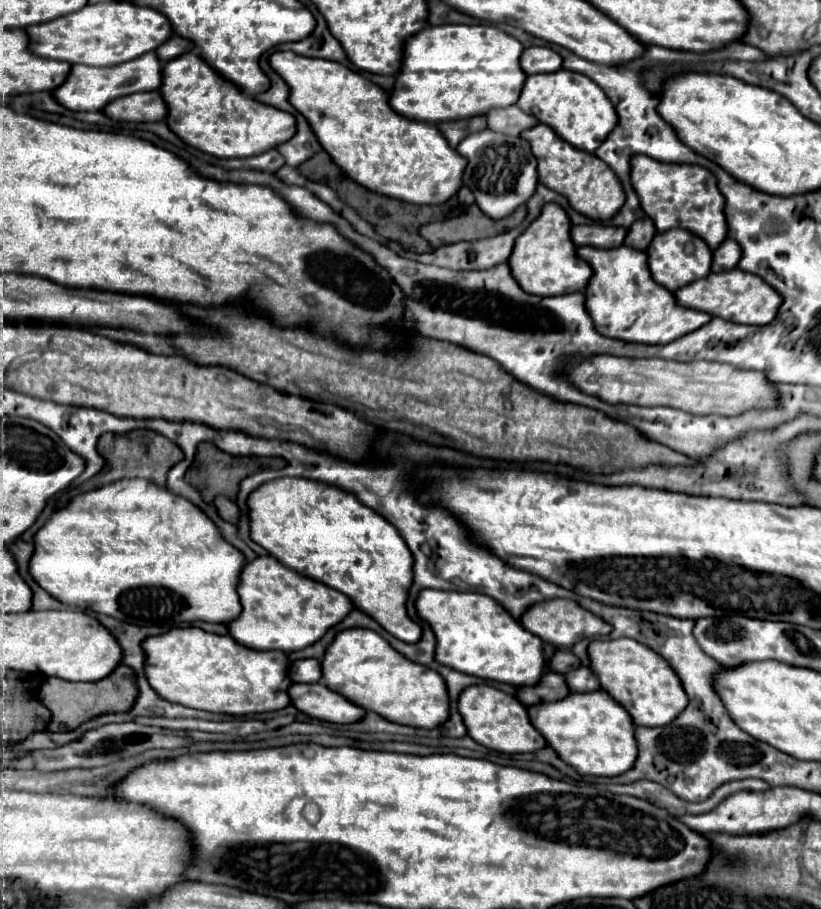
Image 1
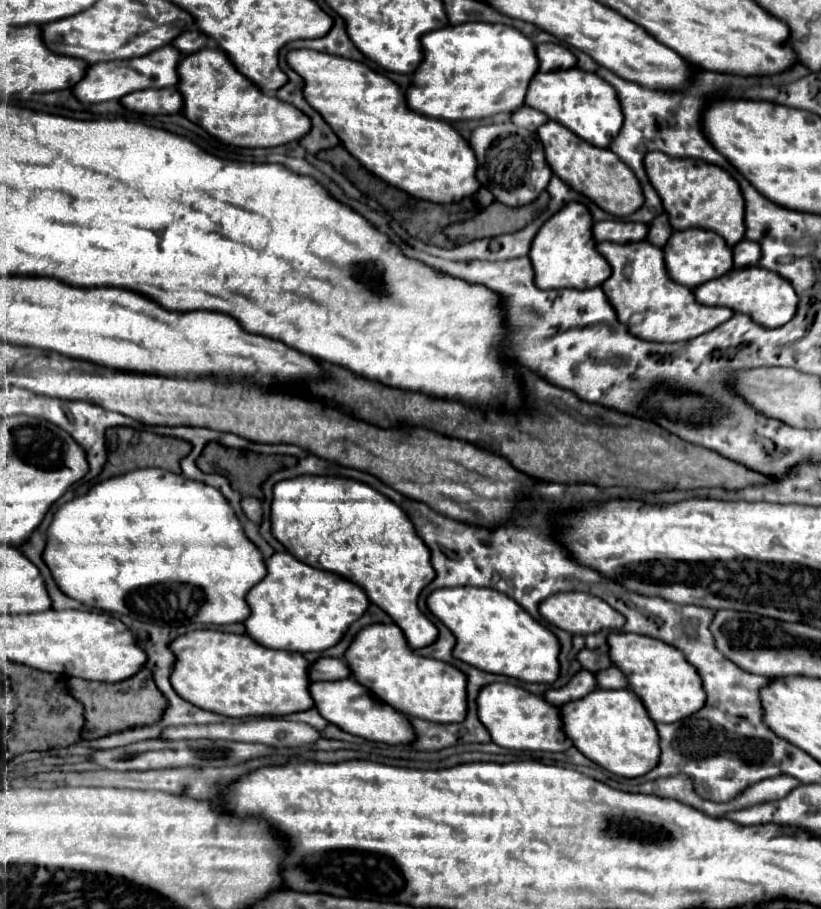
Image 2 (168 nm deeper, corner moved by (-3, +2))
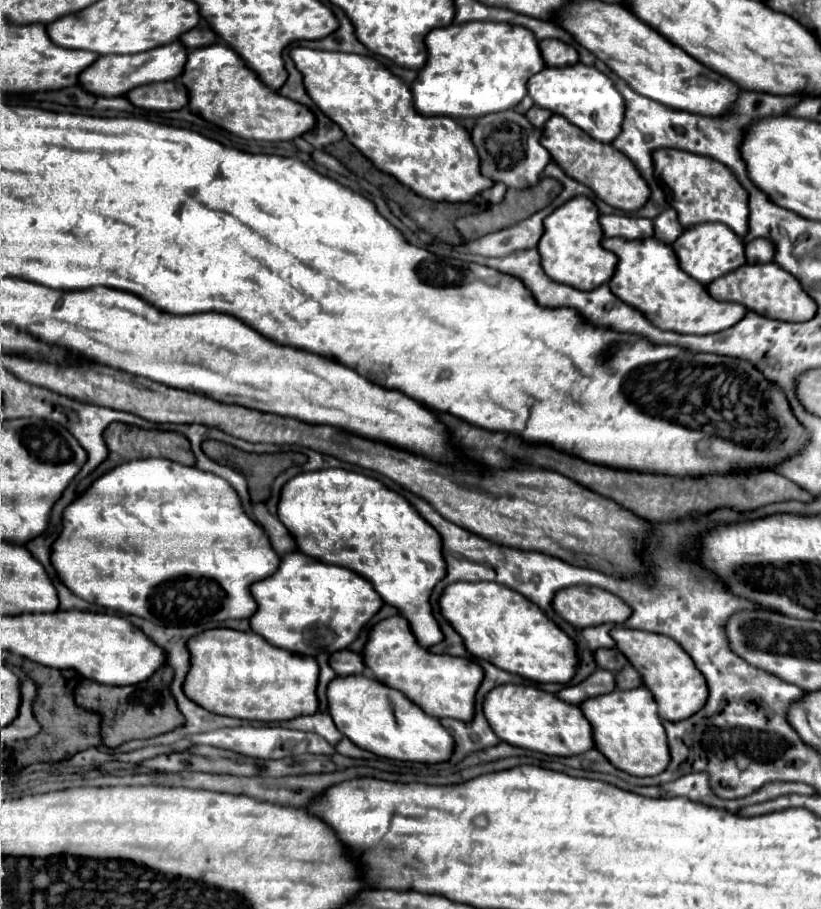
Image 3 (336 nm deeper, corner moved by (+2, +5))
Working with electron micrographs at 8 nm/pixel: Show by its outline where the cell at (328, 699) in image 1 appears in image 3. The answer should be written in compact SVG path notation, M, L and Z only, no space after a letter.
M365 674L337 676L327 686L329 714L343 736L363 750L383 758L409 762L443 762L453 752L453 738L437 718L425 714L401 692L379 684Z

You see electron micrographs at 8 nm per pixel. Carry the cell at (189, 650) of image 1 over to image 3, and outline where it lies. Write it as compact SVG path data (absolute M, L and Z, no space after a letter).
M213 628L199 632L187 640L187 650L191 654L191 668L187 672L187 678L183 682L183 692L189 700L199 704L201 708L221 714L221 716L233 716L241 720L259 720L259 722L279 722L279 720L291 720L305 714L317 712L317 678L319 678L319 666L317 660L311 656L299 656L289 650L271 646L255 632L239 632L229 628Z

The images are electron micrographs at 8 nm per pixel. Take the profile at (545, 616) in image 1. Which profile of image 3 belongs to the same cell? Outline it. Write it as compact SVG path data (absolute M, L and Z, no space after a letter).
M593 586L563 588L551 604L553 610L575 628L623 624L631 616L631 608L621 598Z

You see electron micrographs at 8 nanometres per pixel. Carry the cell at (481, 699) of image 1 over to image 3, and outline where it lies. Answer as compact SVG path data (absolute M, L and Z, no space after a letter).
M525 684L495 686L493 690L487 692L483 700L483 712L497 738L519 748L543 752L549 756L575 756L593 748L591 726L587 718L581 714L579 706L565 704L563 700L557 700L555 694L543 692L533 686Z

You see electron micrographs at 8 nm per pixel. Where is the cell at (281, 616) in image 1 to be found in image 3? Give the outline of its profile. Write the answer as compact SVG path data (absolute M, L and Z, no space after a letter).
M301 552L281 554L277 572L255 582L251 594L257 602L257 612L249 618L251 630L277 648L309 656L337 652L349 646L361 626L383 606L383 600L365 578L341 566L307 558Z

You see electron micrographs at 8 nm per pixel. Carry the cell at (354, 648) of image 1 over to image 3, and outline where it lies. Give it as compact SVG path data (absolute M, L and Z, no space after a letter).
M391 616L377 622L363 648L365 666L385 686L399 690L413 704L433 718L455 718L469 722L475 712L475 692L481 684L481 666L471 658L455 658L447 654L431 654L413 638L403 616Z

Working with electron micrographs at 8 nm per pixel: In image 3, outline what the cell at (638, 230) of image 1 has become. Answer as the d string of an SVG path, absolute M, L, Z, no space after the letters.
M673 208L661 212L653 222L655 222L655 238L665 244L673 244L673 240L677 240L677 236L683 232L683 226L679 224L677 212Z

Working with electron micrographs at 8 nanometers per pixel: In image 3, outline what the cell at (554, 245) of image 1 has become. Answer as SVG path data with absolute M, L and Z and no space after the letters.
M585 196L571 198L569 202L559 206L551 216L545 218L545 232L537 244L545 274L559 284L569 284L579 290L597 288L609 282L615 272L617 258L613 252L601 246L601 240L603 232L599 226L597 206Z

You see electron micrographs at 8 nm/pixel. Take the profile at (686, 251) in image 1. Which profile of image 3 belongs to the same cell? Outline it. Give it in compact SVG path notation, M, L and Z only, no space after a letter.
M711 222L711 224L699 224L685 228L683 234L671 244L675 250L675 256L679 260L679 266L683 272L687 272L691 278L695 278L699 284L707 286L715 278L739 268L745 264L745 244L743 238L735 236L727 226Z

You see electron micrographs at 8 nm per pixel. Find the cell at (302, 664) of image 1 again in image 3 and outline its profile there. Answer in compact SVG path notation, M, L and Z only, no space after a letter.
M339 650L329 656L329 666L335 670L337 676L349 676L349 674L361 674L365 670L361 654Z

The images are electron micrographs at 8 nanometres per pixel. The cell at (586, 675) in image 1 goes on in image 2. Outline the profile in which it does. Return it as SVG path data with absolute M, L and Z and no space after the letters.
M610 667L606 671L600 671L600 673L596 673L596 677L598 677L600 689L626 689L628 687L628 681L618 667Z

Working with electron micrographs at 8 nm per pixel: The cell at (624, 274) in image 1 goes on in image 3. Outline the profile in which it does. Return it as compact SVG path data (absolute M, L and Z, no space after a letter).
M603 238L603 248L617 256L617 268L609 280L611 292L617 294L625 304L639 310L645 318L649 318L651 324L661 330L671 330L677 334L713 334L733 326L747 312L735 302L713 300L705 286L689 278L679 268L673 248L657 238Z

